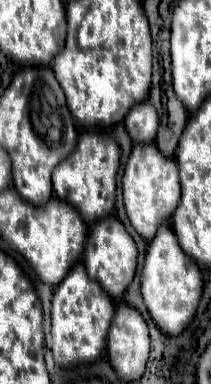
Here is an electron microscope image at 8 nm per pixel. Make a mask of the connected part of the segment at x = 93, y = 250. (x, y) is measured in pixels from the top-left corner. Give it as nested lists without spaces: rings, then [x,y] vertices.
[[[107,216],[103,220],[97,220],[89,232],[85,254],[83,254],[83,264],[87,268],[87,274],[91,280],[99,282],[101,288],[113,298],[121,300],[127,286],[131,284],[135,270],[137,270],[137,246],[131,238],[131,234],[125,230],[123,222],[117,216]]]

